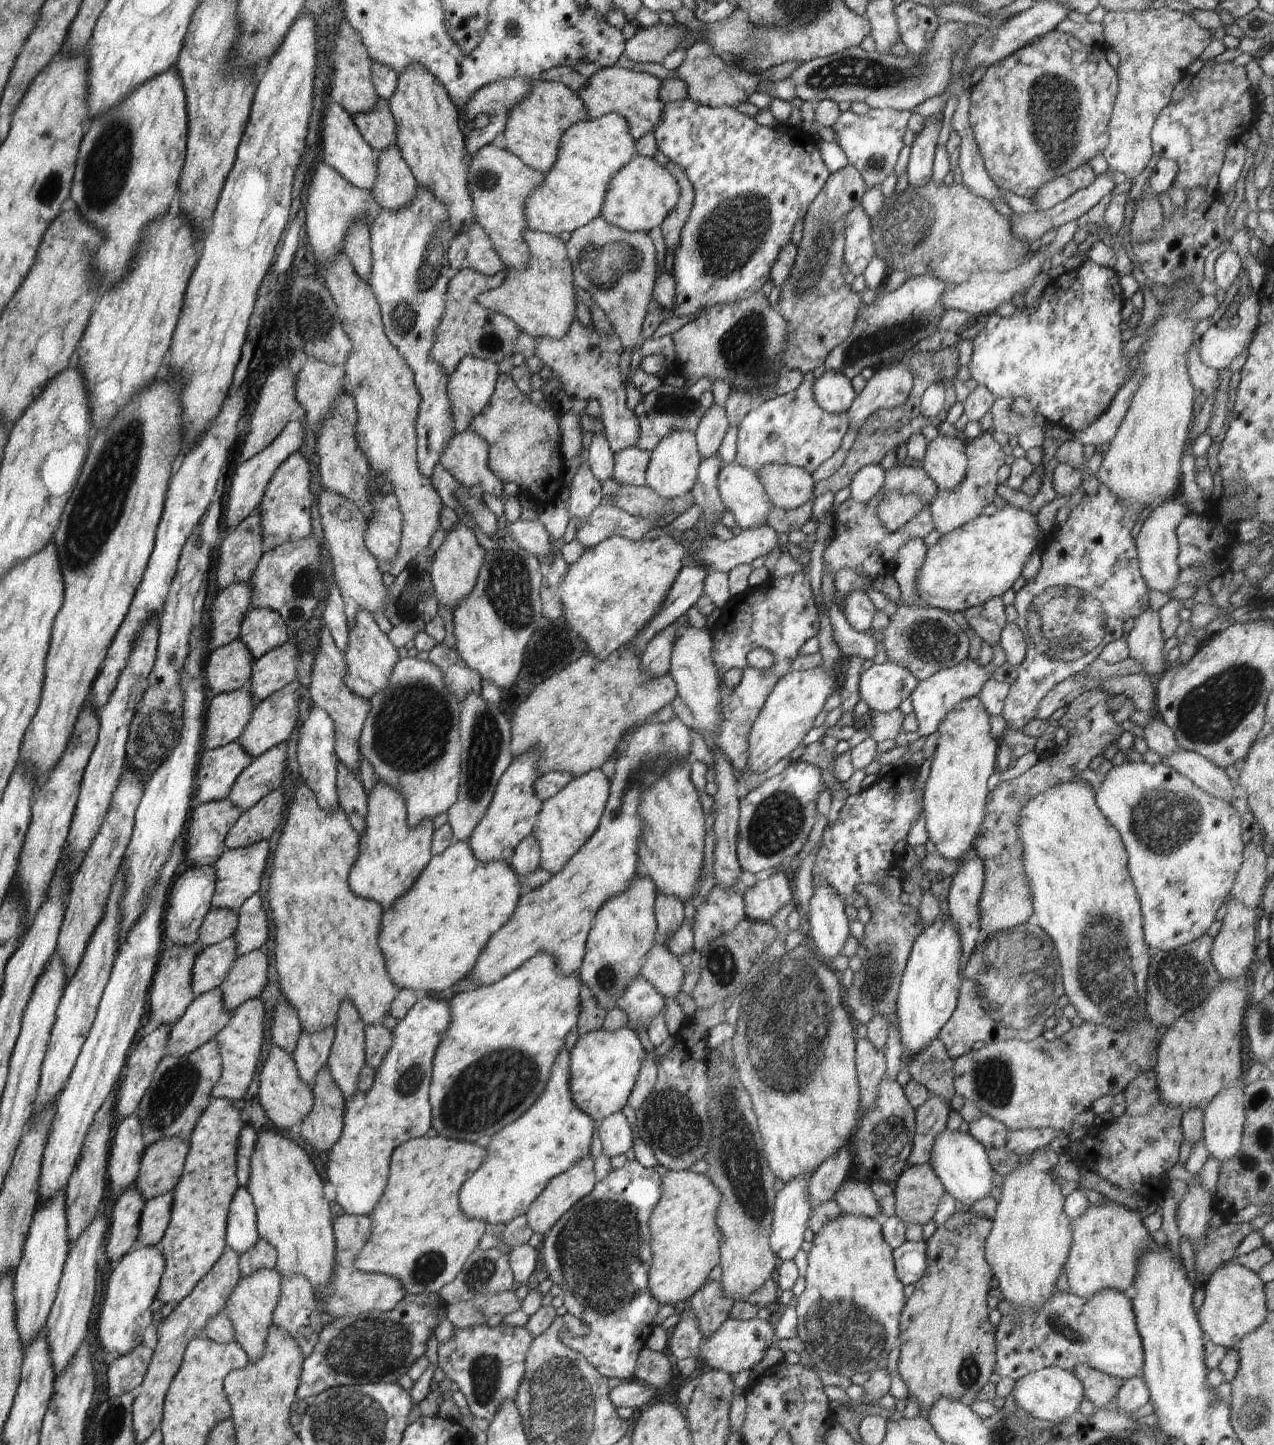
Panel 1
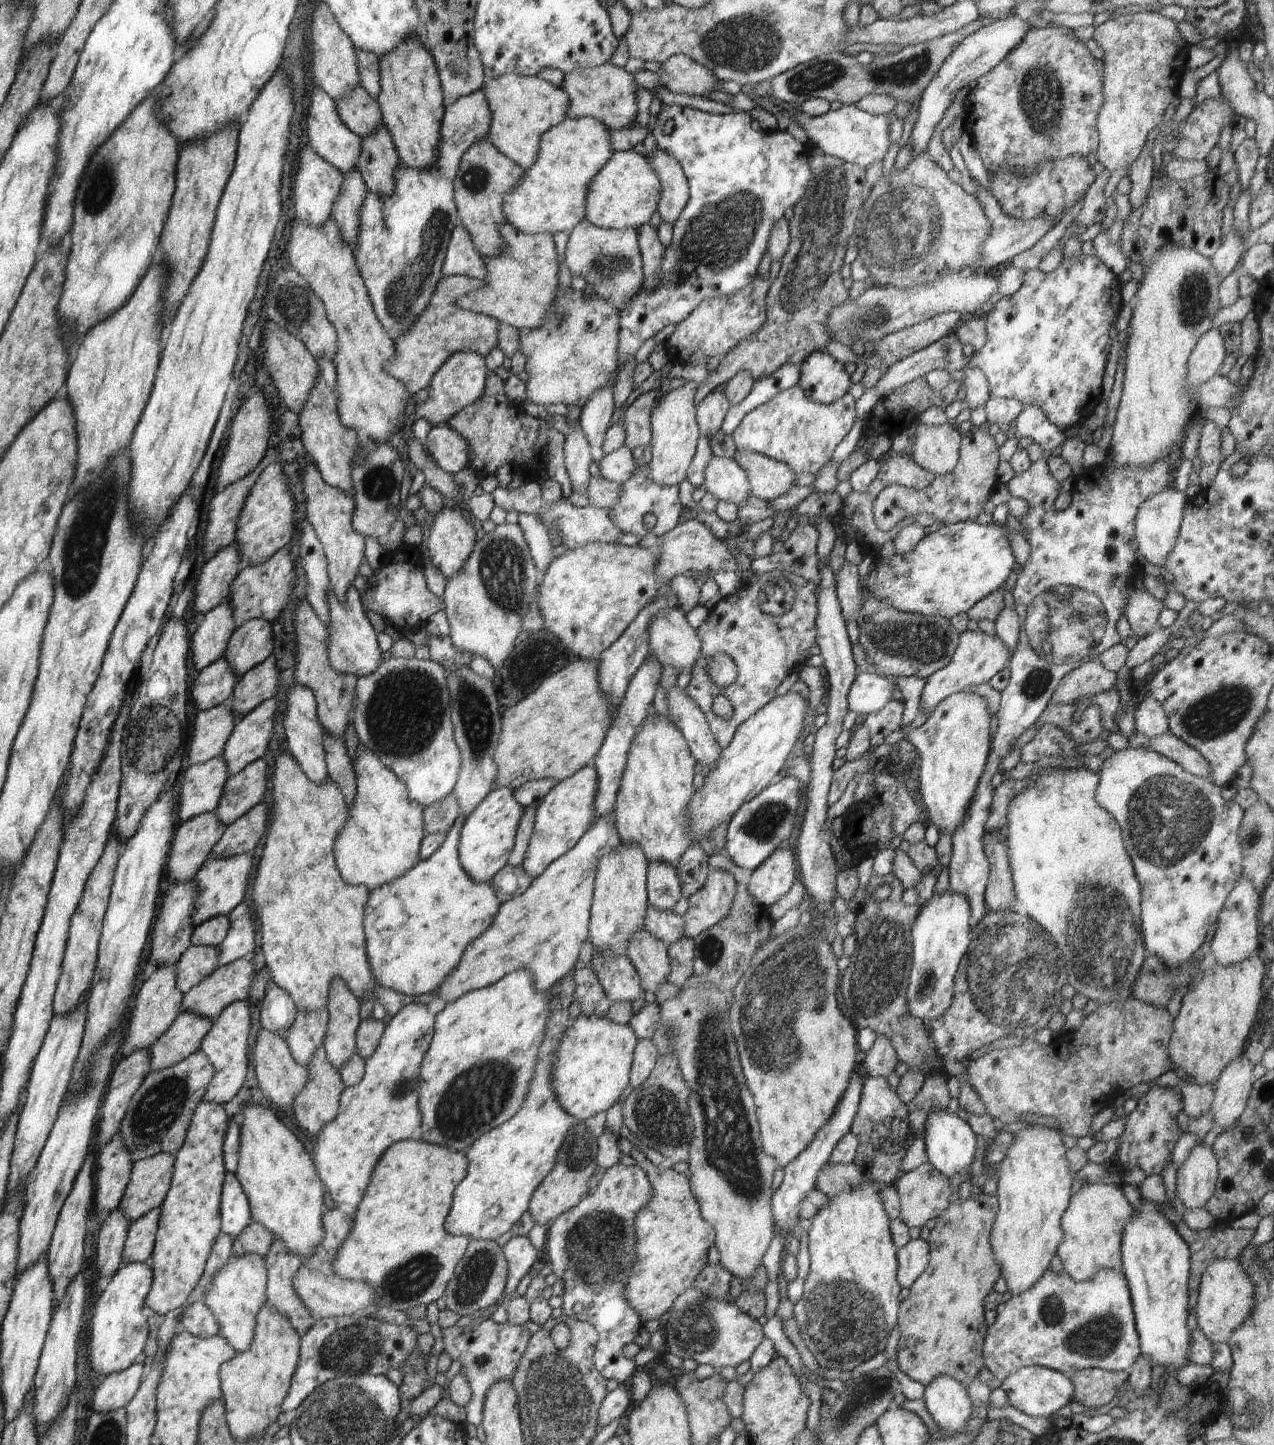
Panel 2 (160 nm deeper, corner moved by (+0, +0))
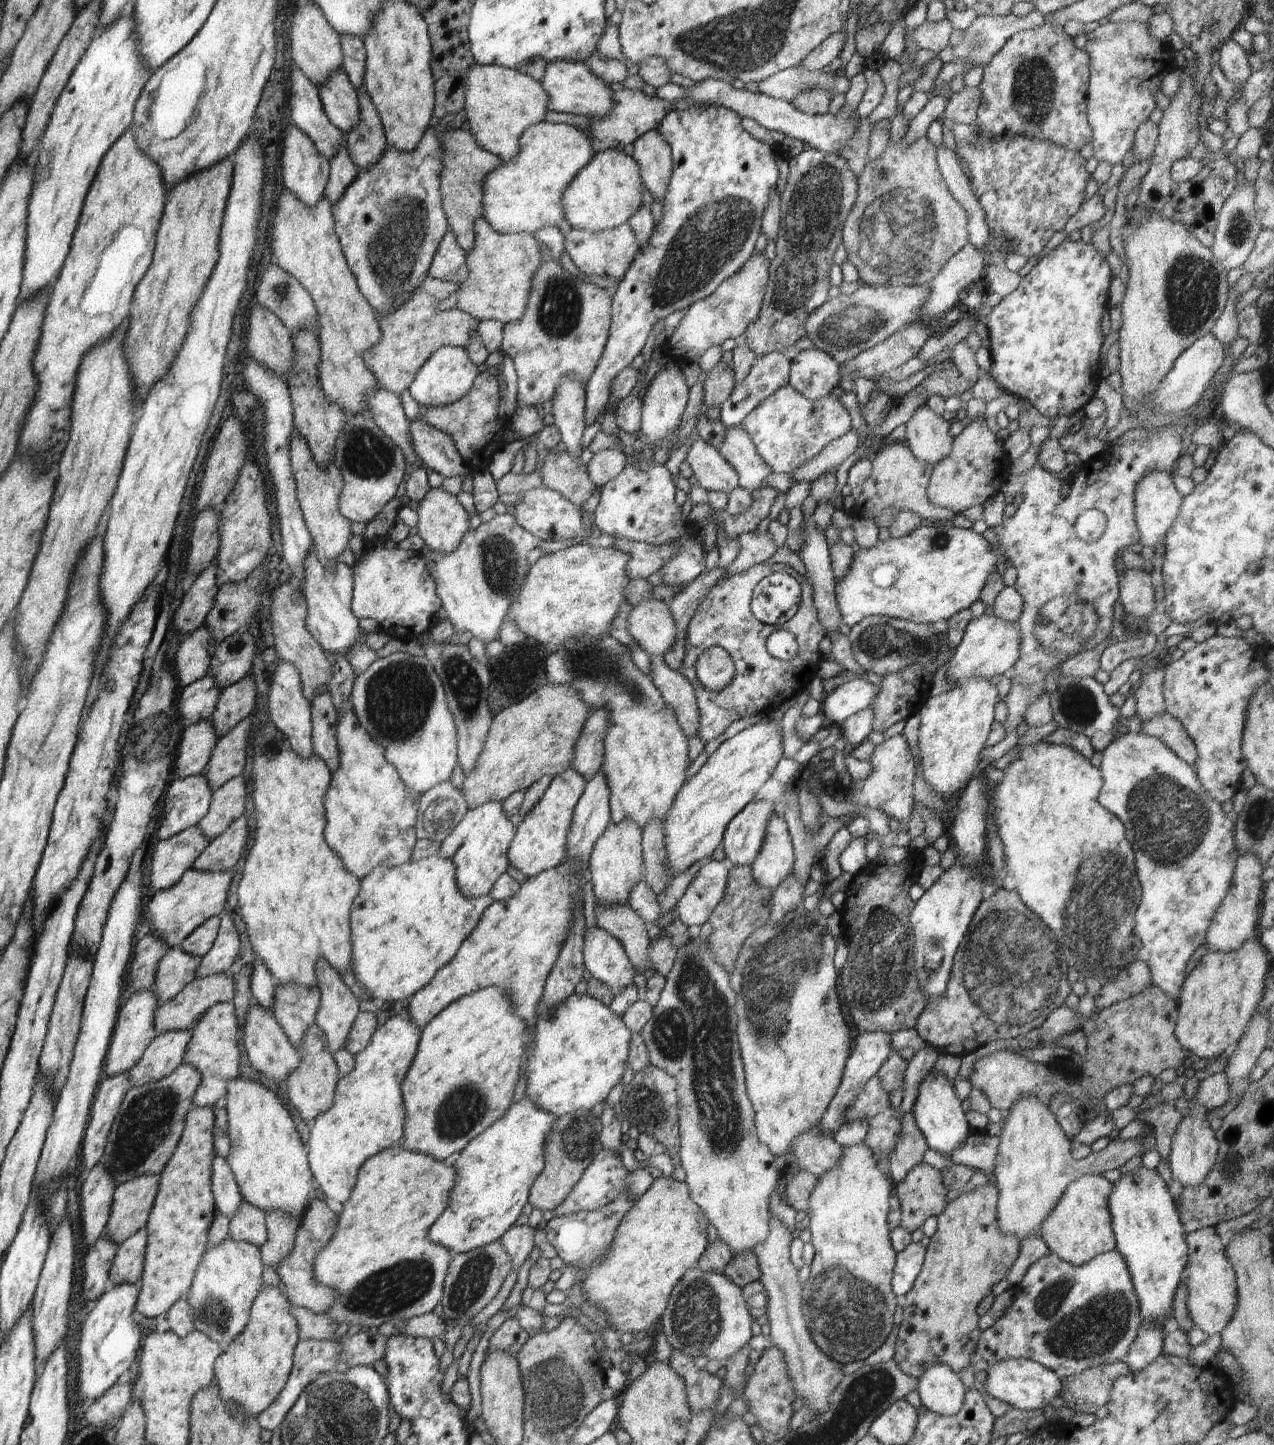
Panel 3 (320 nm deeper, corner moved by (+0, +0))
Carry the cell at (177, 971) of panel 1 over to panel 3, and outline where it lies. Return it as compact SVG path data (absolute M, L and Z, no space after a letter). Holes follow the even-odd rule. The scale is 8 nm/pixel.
M150 988L132 994L128 1002L119 1008L103 1066L104 1077L127 1073L142 1058L152 1039L158 1035L153 1026L153 1018L159 1006Z

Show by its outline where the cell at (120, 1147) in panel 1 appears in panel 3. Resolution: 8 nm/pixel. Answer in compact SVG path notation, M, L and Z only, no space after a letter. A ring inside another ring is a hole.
M98 1164L92 1167L81 1185L79 1198L82 1236L86 1244L93 1245L104 1236L116 1184L107 1169Z

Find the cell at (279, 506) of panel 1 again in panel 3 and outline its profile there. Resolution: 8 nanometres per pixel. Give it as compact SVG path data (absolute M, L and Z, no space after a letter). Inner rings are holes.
M246 461L240 467L237 481L226 500L217 508L219 547L214 564L218 586L243 581L256 567L262 565L271 545L271 519L264 498L266 498L266 486L259 467L255 462Z

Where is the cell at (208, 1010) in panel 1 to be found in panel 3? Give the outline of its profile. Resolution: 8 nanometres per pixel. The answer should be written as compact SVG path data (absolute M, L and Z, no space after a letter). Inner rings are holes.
M168 1031L152 1039L142 1058L127 1072L129 1088L156 1082L182 1063L191 1031Z

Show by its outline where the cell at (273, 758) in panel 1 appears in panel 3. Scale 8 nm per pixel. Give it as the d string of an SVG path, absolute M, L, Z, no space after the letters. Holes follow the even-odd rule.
M238 775L213 792L208 812L197 824L209 841L220 836L246 812L246 780Z

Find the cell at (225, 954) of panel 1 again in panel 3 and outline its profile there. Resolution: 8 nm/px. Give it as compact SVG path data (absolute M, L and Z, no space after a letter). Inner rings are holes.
M170 947L158 961L151 991L160 1005L172 1000L187 984L194 981L201 958Z

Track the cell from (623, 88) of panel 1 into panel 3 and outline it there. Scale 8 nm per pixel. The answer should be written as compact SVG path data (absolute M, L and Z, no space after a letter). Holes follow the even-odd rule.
M556 61L547 63L544 67L544 76L539 83L548 94L547 110L566 112L566 114L583 114L586 117L603 117L611 113L613 92L601 78L595 77L587 66L582 63Z

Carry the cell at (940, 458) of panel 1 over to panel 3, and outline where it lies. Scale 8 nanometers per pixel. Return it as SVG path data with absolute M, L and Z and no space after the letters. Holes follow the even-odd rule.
M928 405L918 407L906 422L904 442L921 461L934 466L951 451L953 438L948 434L951 419L940 416Z

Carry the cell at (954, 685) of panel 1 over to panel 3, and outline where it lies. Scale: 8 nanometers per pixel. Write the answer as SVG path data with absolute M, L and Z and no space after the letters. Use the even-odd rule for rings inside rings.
M983 613L974 617L966 626L961 643L948 666L947 679L968 680L972 677L992 678L999 674L1011 672L1021 653L1021 632L1018 626L1001 619L996 614Z

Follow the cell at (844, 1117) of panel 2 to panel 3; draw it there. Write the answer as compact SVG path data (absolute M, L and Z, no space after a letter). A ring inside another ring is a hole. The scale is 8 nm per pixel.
M866 1031L858 1035L849 1054L840 1086L821 1118L820 1124L818 1124L823 1135L833 1136L833 1132L846 1121L845 1110L851 1107L856 1095L864 1088L870 1078L876 1076L888 1055L894 1051L890 1036L891 1034L886 1031Z

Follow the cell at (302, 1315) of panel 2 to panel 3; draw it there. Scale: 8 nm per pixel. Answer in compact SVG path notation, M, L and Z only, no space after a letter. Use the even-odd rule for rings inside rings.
M273 1210L265 1214L267 1241L259 1248L263 1264L275 1266L294 1248L299 1221L288 1213Z

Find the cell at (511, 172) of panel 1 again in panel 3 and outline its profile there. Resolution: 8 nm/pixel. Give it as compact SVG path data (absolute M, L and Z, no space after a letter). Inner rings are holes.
M467 128L448 129L439 138L443 149L443 169L439 174L439 189L443 198L443 211L448 228L459 242L460 248L469 253L475 245L474 223L483 213L483 183L486 174L497 169L502 162L498 155L492 154L477 145Z

